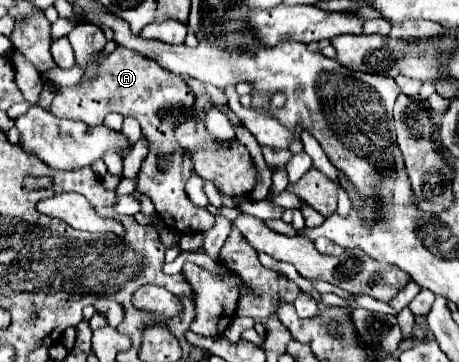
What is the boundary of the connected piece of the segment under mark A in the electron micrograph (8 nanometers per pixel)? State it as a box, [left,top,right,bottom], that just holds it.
[52,47,216,233]

